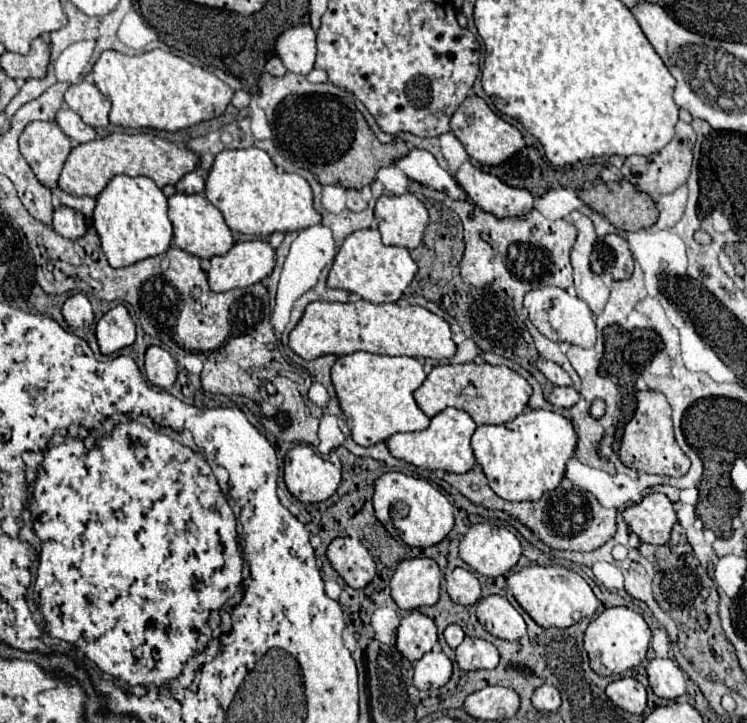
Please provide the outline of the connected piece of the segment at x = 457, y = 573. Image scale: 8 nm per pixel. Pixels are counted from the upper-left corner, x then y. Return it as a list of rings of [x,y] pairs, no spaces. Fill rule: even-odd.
[[[460,567],[454,569],[450,577],[446,575],[446,583],[448,583],[448,595],[454,603],[472,605],[480,599],[480,583],[476,575],[468,569],[460,569]]]

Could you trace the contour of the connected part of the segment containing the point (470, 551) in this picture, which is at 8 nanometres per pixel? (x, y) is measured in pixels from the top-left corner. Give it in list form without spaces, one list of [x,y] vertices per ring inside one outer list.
[[[478,523],[460,541],[460,559],[486,577],[504,575],[518,563],[520,555],[520,541],[504,527]]]

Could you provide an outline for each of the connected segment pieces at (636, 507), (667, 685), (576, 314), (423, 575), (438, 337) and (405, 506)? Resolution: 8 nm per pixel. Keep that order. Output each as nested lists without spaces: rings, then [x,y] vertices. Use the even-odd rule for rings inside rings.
[[[662,493],[646,495],[640,503],[630,505],[622,517],[640,541],[652,545],[666,545],[670,529],[676,523],[672,501]]]
[[[652,659],[648,663],[648,681],[652,691],[662,699],[676,699],[686,693],[684,673],[672,659]]]
[[[542,287],[542,289],[528,291],[524,295],[524,307],[528,311],[530,321],[544,337],[548,337],[552,341],[566,341],[566,343],[572,343],[578,347],[594,347],[594,343],[596,343],[594,313],[582,299],[568,295],[560,287]]]
[[[406,559],[392,575],[392,599],[404,611],[436,605],[442,573],[434,559]]]
[[[314,301],[306,307],[298,325],[290,331],[290,349],[302,359],[316,359],[320,355],[348,355],[354,351],[368,351],[376,355],[408,355],[448,359],[454,355],[454,341],[450,325],[438,315],[418,305],[398,307],[396,303],[374,305],[370,301],[356,303],[324,303]]]
[[[384,473],[374,485],[374,511],[392,537],[400,537],[410,547],[430,547],[440,543],[454,527],[452,503],[428,481],[404,473]]]

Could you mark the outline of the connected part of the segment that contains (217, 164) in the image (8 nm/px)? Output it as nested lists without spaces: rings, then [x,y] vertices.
[[[258,147],[220,151],[206,177],[204,195],[222,211],[232,233],[268,237],[274,231],[302,231],[322,219],[314,209],[308,181],[296,173],[276,173],[268,153]]]

